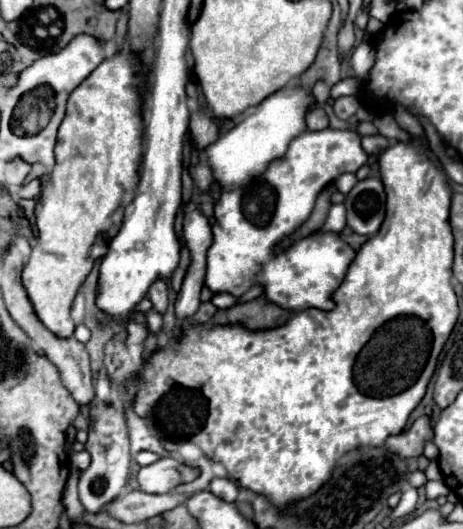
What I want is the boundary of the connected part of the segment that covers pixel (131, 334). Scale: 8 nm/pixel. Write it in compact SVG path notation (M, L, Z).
M128 321L126 323L126 329L128 329L128 339L126 343L132 345L132 343L144 343L144 339L148 337L148 327L144 323L136 323L136 321Z

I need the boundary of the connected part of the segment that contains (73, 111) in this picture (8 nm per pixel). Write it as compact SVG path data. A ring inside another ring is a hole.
M126 47L112 59L102 61L68 97L66 117L58 129L56 165L48 181L42 183L42 193L36 205L38 235L32 239L32 255L22 273L22 283L34 305L38 319L60 337L72 337L74 321L70 317L70 305L92 269L92 247L96 241L110 241L120 223L128 203L134 199L138 183L138 167L144 153L144 121L140 115L144 79L138 75L140 61Z

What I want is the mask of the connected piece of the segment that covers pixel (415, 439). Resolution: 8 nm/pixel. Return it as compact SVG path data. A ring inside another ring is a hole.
M420 417L414 421L414 425L400 433L386 439L386 449L398 457L418 457L422 455L424 441L432 439L432 425L428 417Z

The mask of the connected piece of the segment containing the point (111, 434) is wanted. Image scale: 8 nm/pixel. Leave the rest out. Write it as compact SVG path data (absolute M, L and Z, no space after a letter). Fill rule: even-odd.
M90 407L90 427L88 427L88 441L86 451L92 455L92 463L80 475L78 491L80 503L84 505L86 513L100 513L108 503L122 495L122 489L128 479L130 471L130 443L128 443L128 427L120 411L114 407Z

